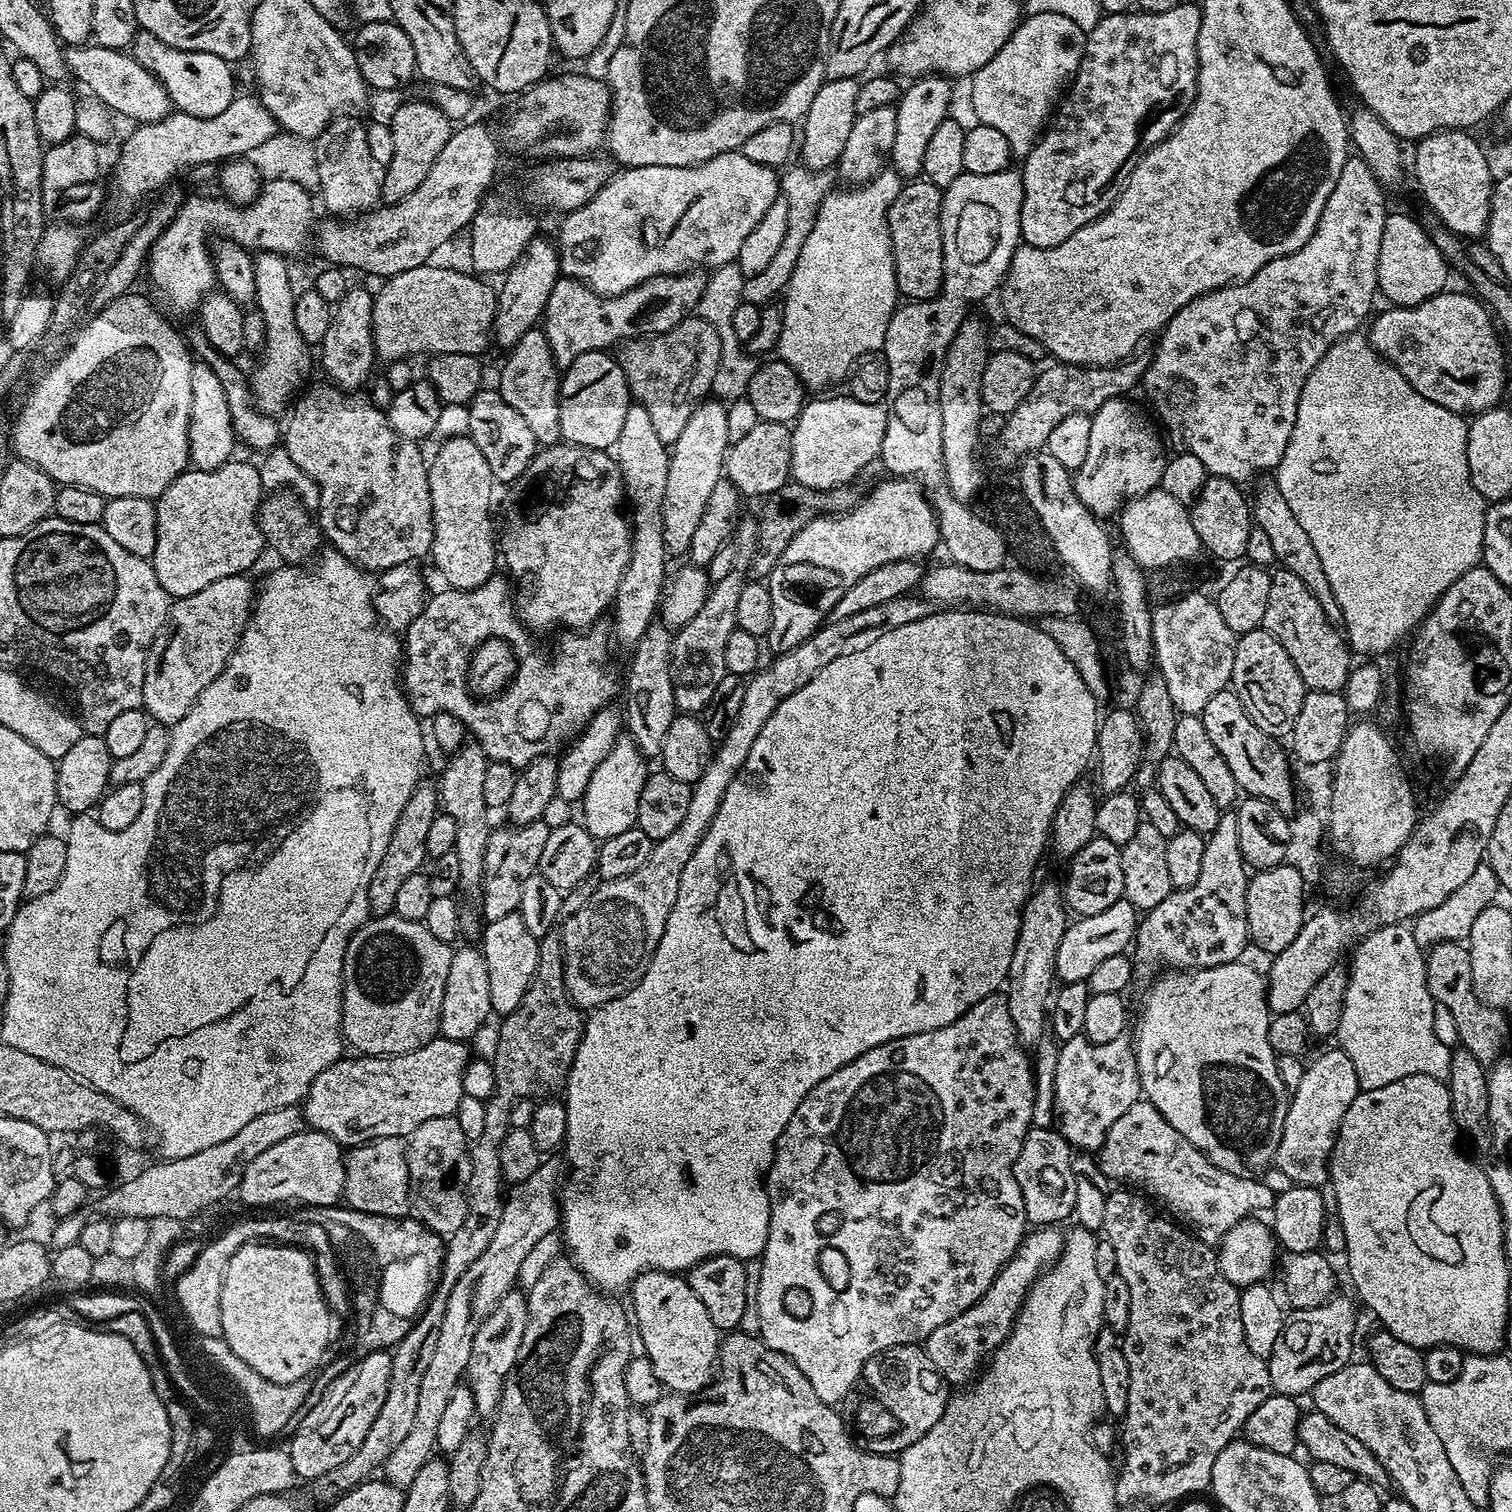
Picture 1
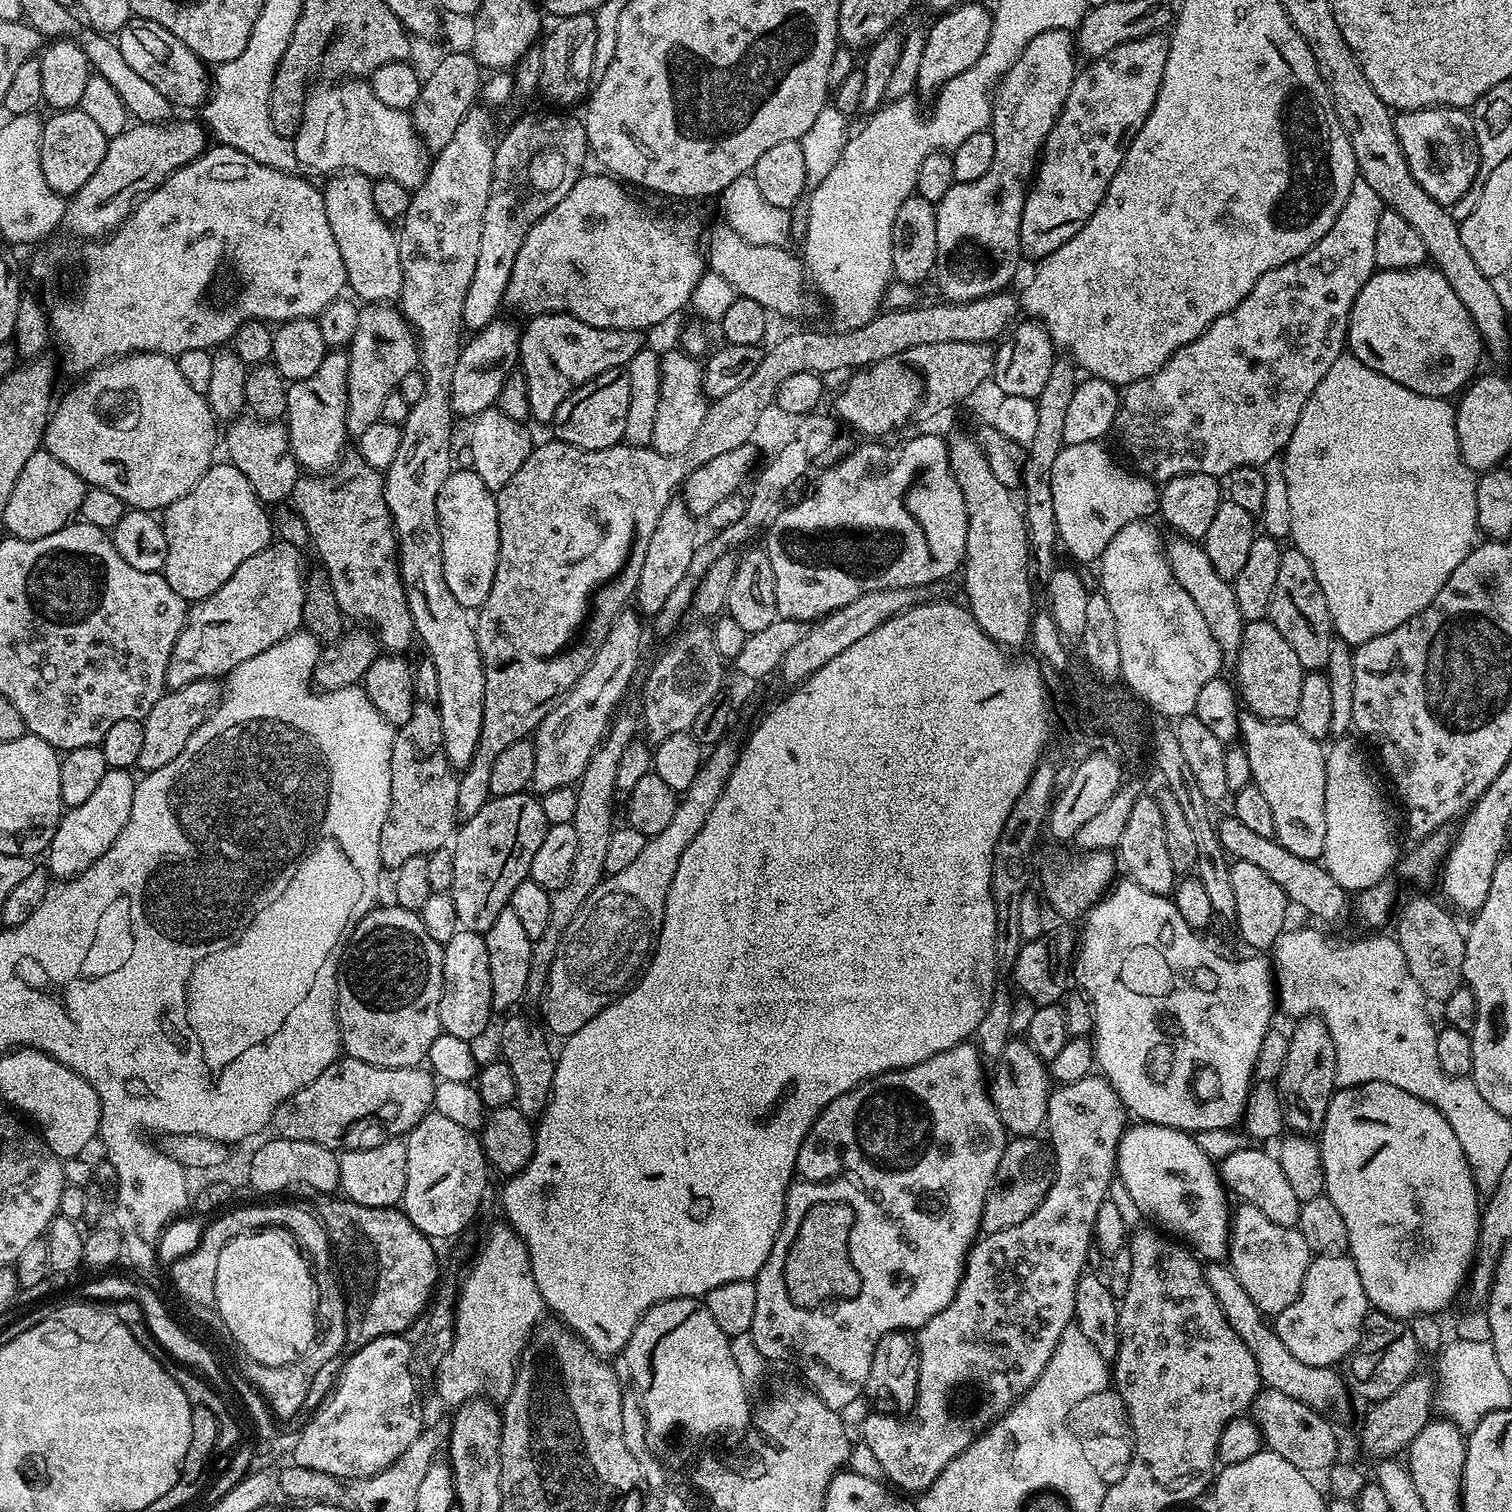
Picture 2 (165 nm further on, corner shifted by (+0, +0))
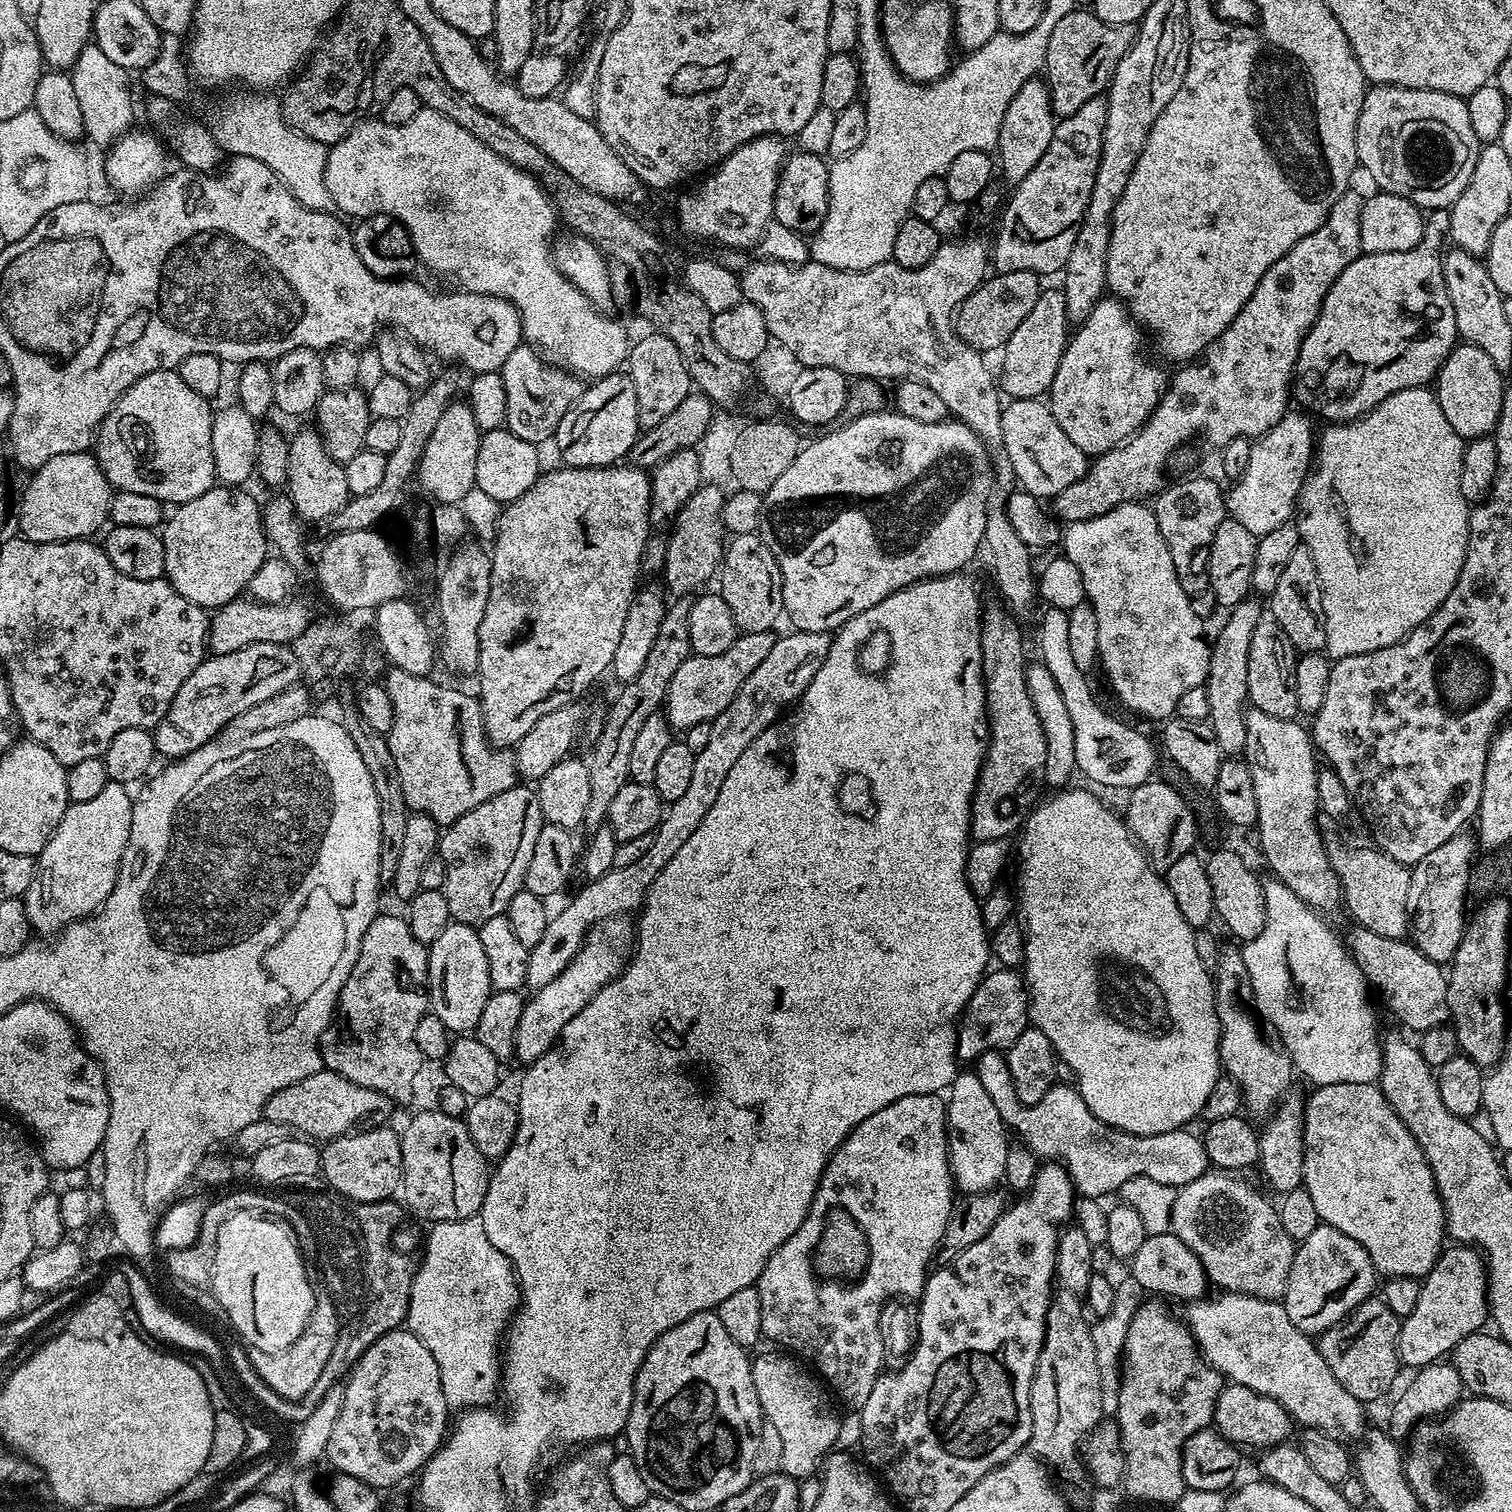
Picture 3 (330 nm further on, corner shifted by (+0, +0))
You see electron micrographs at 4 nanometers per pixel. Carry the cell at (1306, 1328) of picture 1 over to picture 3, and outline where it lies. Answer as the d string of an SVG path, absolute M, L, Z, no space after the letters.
M1321 1222L1310 1238L1299 1241L1282 1303L1298 1330L1319 1334L1342 1323L1363 1300L1375 1293L1372 1292L1375 1288L1377 1291L1378 1273L1370 1254L1354 1238L1342 1234L1342 1230Z

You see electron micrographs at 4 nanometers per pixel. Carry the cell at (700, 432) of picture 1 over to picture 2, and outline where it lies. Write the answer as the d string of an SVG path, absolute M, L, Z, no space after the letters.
M672 498L666 510L662 511L658 522L651 525L652 533L646 537L646 559L642 562L642 574L638 574L638 586L634 597L634 604L637 604L635 607L645 617L656 616L678 582L688 575L690 560L694 557L698 545L696 524L697 517L692 516L683 499Z

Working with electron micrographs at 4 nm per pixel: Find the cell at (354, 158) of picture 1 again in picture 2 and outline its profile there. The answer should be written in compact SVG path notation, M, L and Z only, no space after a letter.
M341 172L333 175L328 185L323 185L326 219L330 222L330 231L334 233L334 242L338 242L338 254L342 254L347 287L352 288L351 295L364 302L392 302L402 290L402 258L400 241L393 225L380 216L375 209L372 197L373 181L361 172Z

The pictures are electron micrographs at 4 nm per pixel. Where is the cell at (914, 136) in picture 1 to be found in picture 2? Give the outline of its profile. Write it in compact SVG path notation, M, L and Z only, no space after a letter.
M957 3L956 7L937 15L932 29L927 29L924 37L924 49L922 50L922 62L918 66L918 82L915 91L921 92L928 98L935 97L950 78L962 74L962 70L970 70L978 58L986 50L986 42L990 42L990 30L992 29L992 14L986 7L980 4Z

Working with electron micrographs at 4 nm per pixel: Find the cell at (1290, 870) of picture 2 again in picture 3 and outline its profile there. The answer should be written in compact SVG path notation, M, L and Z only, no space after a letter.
M1352 926L1346 935L1346 947L1363 970L1364 979L1380 991L1384 1004L1415 1034L1449 1023L1448 977L1445 969L1416 949L1407 939L1386 938L1369 928Z

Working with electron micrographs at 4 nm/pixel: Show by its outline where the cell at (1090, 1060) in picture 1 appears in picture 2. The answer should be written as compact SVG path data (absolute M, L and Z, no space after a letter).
M1099 1074L1083 1076L1078 1082L1061 1084L1049 1091L1048 1119L1046 1121L1046 1133L1048 1132L1048 1136L1046 1135L1046 1140L1050 1145L1054 1171L1052 1173L1052 1185L1046 1194L1046 1198L1038 1206L1038 1210L1034 1210L1034 1214L1030 1214L1030 1218L1026 1218L1026 1222L1018 1222L1018 1226L1010 1226L1006 1230L998 1230L997 1232L981 1235L973 1243L972 1249L968 1251L968 1258L964 1261L964 1273L950 1306L946 1306L946 1310L934 1314L934 1318L930 1318L930 1322L926 1322L924 1327L919 1329L920 1365L918 1366L918 1398L916 1399L914 1414L905 1415L903 1418L896 1414L870 1414L860 1426L859 1435L862 1439L864 1438L864 1444L868 1447L869 1454L876 1459L877 1466L888 1475L889 1481L887 1480L887 1483L895 1486L901 1493L912 1494L908 1492L913 1492L913 1494L919 1494L925 1492L936 1481L938 1474L942 1474L944 1467L954 1458L958 1458L958 1454L962 1454L967 1450L1004 1413L1010 1411L1012 1405L1032 1389L1034 1382L1038 1382L1042 1370L1046 1370L1046 1362L1050 1362L1050 1358L1062 1338L1062 1330L1066 1330L1073 1323L1076 1314L1074 1310L1074 1294L1080 1277L1085 1275L1086 1272L1086 1252L1094 1247L1093 1232L1095 1230L1098 1206L1101 1206L1104 1200L1109 1199L1110 1192L1108 1192L1108 1187L1111 1186L1112 1180L1114 1184L1116 1155L1118 1154L1120 1139L1126 1127L1124 1116L1126 1117L1126 1109L1118 1098L1114 1086L1110 1086L1110 1082Z

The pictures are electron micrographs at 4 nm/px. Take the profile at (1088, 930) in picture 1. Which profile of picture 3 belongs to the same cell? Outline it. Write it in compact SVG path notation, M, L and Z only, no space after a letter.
M997 967L995 970L989 971L981 980L979 986L974 990L967 1008L964 1010L962 1023L956 1033L956 1055L961 1061L975 1062L984 1051L1007 1050L1016 1041L1018 1034L1022 1034L1029 1027L1028 990L1023 975L1019 971L1010 968Z

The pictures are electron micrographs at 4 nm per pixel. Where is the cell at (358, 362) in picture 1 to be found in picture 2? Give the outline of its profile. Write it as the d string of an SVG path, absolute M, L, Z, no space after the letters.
M330 350L322 358L318 370L305 380L293 380L287 385L286 423L292 453L297 465L305 473L331 472L345 455L344 439L350 433L346 426L346 398L348 397L348 353Z

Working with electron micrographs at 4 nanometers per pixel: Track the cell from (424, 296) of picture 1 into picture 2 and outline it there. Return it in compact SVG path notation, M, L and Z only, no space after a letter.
M368 302L361 307L358 314L358 327L354 330L354 338L347 345L348 353L348 397L346 398L346 426L353 437L359 438L362 430L374 426L374 422L381 420L382 402L391 392L399 389L402 378L406 374L417 371L420 359L416 349L416 334L413 332L403 312L397 310L388 302Z

